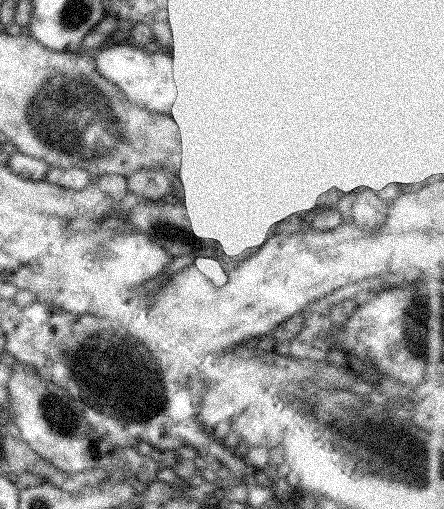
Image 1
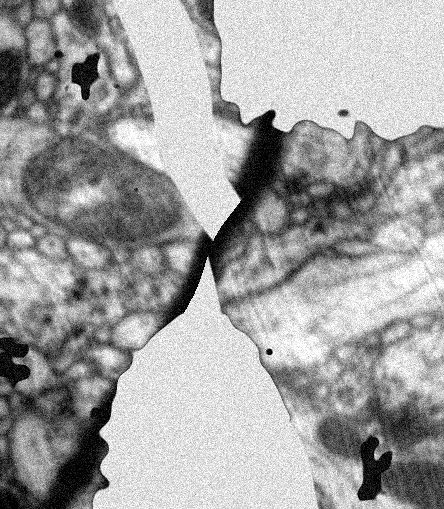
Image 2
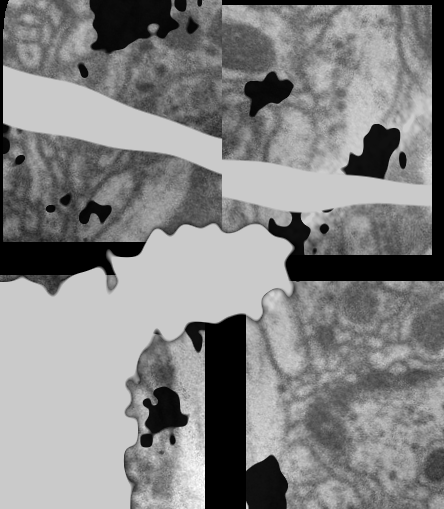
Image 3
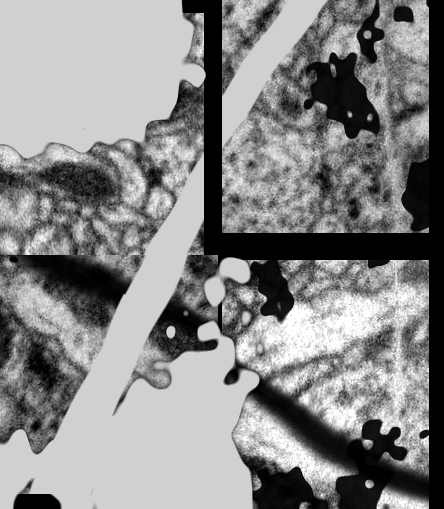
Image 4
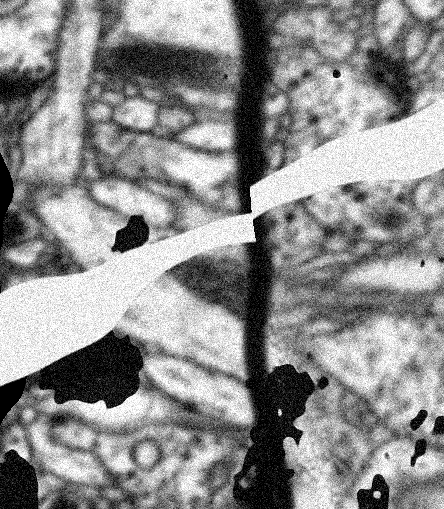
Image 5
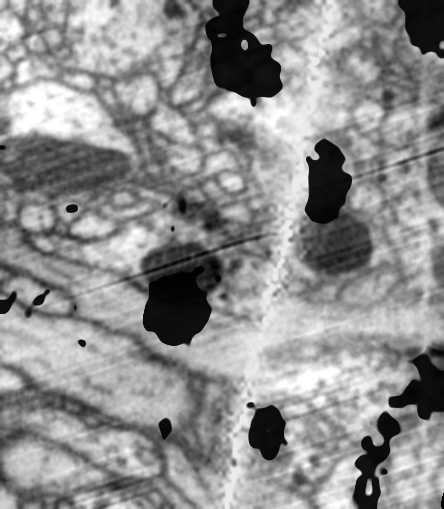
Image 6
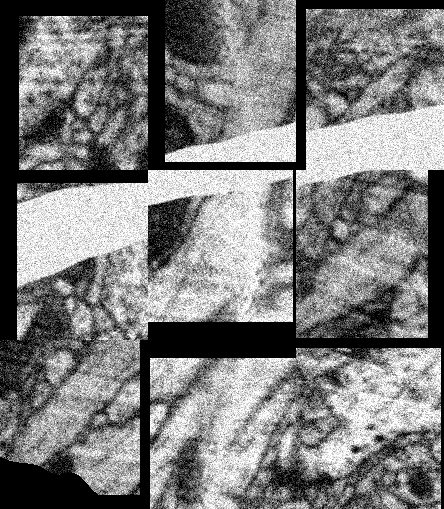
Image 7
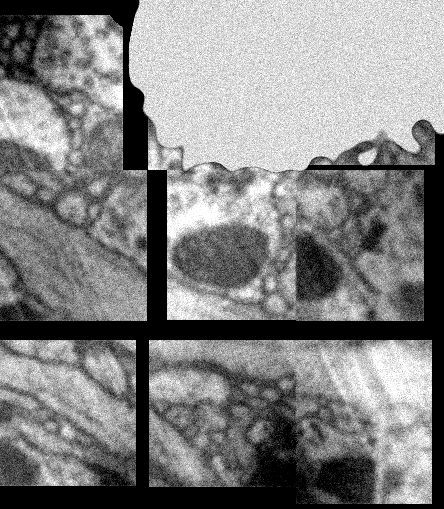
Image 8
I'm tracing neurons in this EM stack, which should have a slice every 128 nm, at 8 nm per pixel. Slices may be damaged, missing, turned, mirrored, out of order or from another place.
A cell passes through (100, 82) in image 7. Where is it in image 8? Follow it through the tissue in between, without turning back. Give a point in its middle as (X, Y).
(222, 238)

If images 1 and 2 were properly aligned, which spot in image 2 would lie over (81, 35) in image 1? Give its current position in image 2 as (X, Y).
(98, 112)

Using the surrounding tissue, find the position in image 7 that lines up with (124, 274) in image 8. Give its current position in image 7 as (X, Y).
(167, 275)

